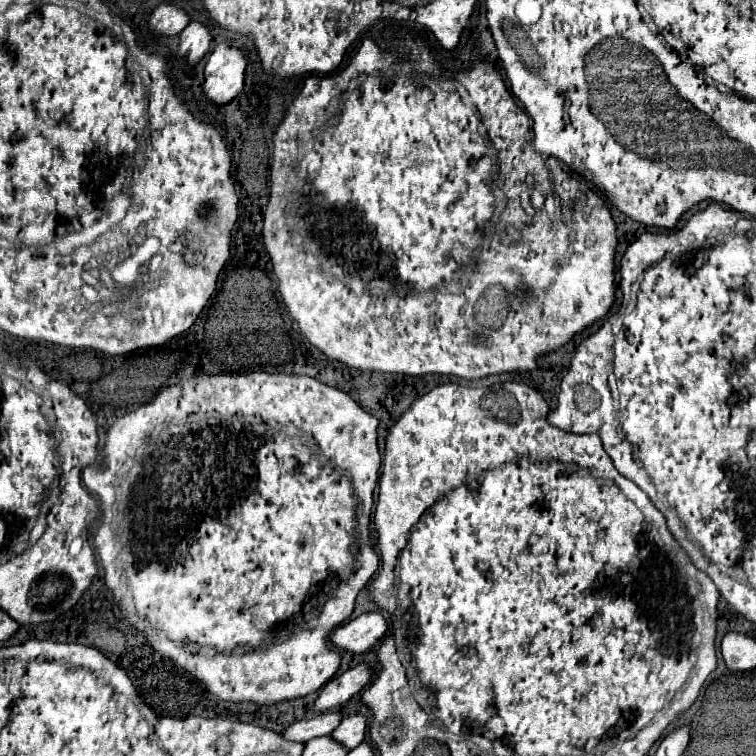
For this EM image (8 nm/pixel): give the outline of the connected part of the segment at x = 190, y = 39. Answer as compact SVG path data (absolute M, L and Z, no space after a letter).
M189 22L179 36L181 36L181 44L177 54L187 60L187 66L195 66L209 50L211 44L209 28L201 22Z

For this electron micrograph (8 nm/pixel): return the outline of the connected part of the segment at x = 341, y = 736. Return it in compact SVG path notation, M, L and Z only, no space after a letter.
M353 714L341 720L341 724L333 730L333 738L339 740L347 750L353 750L363 742L365 730L367 730L367 720L361 714Z

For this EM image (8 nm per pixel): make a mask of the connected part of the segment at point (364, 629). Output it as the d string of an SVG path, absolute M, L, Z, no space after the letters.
M365 612L345 624L341 624L333 634L331 640L337 648L345 648L357 654L365 654L373 650L379 640L387 632L387 620L381 612Z

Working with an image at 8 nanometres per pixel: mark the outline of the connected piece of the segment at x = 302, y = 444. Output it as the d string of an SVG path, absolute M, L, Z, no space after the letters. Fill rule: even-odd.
M263 370L193 374L185 380L181 380L179 384L164 388L153 401L146 403L145 406L139 406L137 410L115 420L115 424L111 424L105 434L103 466L97 466L97 464L87 466L83 470L83 482L87 488L93 488L91 492L99 498L99 506L101 506L101 518L99 518L97 530L93 532L93 544L97 546L95 550L99 554L99 560L101 560L101 566L105 573L104 582L113 593L114 602L118 604L126 620L129 620L129 624L145 634L151 648L164 658L171 659L181 669L187 670L197 680L205 682L207 690L221 700L277 704L277 702L303 698L311 692L317 692L325 682L329 682L335 676L335 672L341 664L341 654L331 644L329 634L343 620L347 620L353 614L353 606L355 606L355 598L357 598L359 590L367 584L367 580L373 576L373 572L377 570L377 564L379 564L379 558L373 552L373 546L363 548L365 538L362 535L363 531L371 531L373 492L377 485L379 464L381 464L381 454L379 454L379 446L377 446L377 428L379 428L379 420L375 416L371 416L367 410L363 410L361 404L357 404L349 394L345 394L333 386L321 384L319 380L309 378L309 376L281 374L281 372L269 374ZM201 646L215 648L217 652L235 652L235 654L213 656L213 652L209 652L209 648L201 648Z

